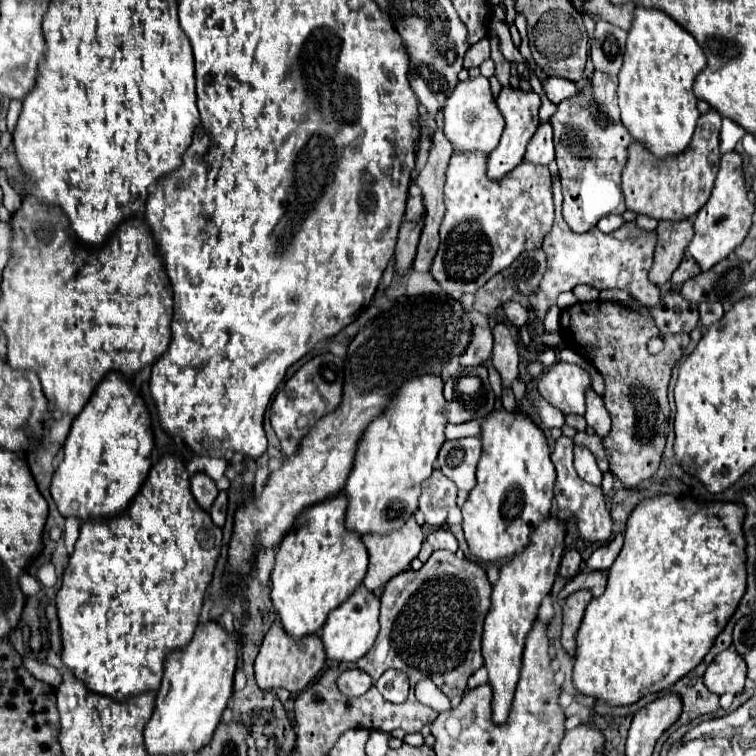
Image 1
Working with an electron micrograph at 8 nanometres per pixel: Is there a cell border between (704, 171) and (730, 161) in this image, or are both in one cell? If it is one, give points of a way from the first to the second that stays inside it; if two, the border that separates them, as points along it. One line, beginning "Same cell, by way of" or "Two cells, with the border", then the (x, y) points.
Two cells, with the border (693, 218), (710, 198), (715, 178), (719, 171), (722, 153)

